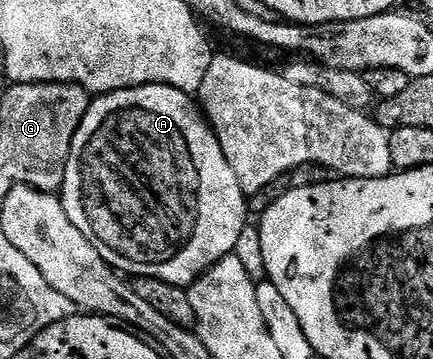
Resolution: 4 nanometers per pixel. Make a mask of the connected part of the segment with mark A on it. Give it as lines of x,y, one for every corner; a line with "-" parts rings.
151,84
150,86
132,86
129,90
116,90
110,94
103,94
94,97
89,103
87,112
83,116
83,120
79,124
79,128
75,132
73,137
73,143
71,144
71,152
69,159
65,165
65,179
61,185
59,191
59,197
63,208
67,212
67,216
71,220
71,224
75,224
75,228
79,228
79,232
83,232
83,236
87,236
87,240
97,251
99,256
103,256
103,260
114,270
120,272
125,276
132,276
133,278
154,278
155,280
163,280
167,284
175,284
176,286
184,286
186,288
192,286
193,281
196,278
200,278
201,275
206,274
211,267
219,260
223,260
228,254
234,253
238,248
237,245
241,242
241,233
245,230
245,214
247,215
247,196
239,188
239,180
235,176
235,171
231,168
231,164
227,164
227,156
223,156
223,148
219,148
219,140
213,135
213,130
205,120
204,114
201,113
198,103
194,101
190,95
182,92
182,90
176,90
170,86
164,86
163,84

